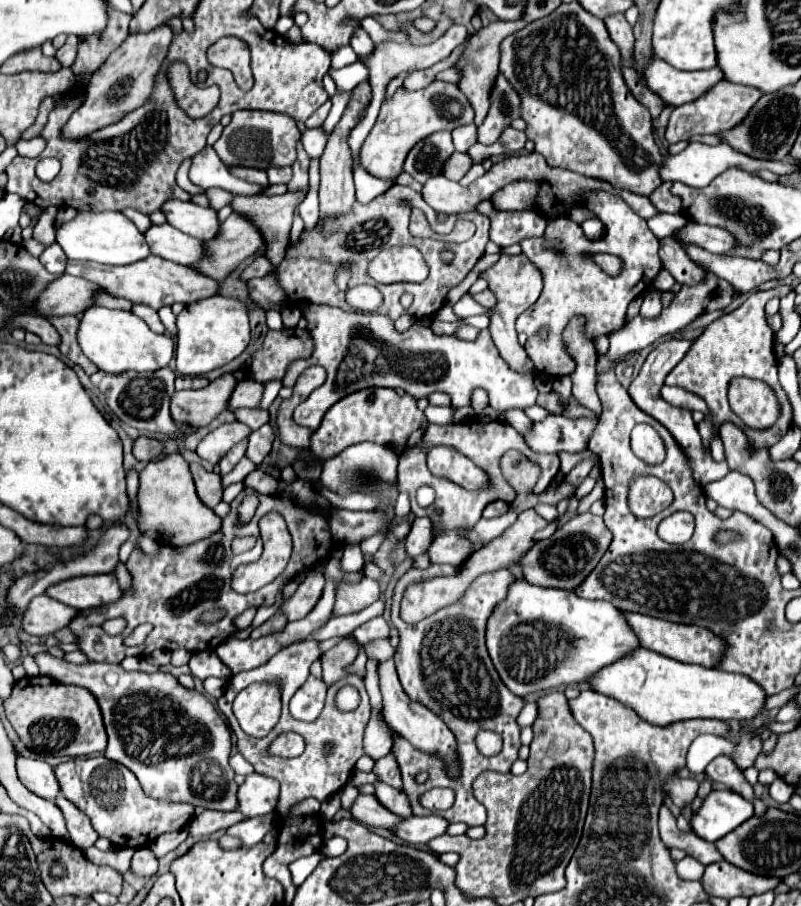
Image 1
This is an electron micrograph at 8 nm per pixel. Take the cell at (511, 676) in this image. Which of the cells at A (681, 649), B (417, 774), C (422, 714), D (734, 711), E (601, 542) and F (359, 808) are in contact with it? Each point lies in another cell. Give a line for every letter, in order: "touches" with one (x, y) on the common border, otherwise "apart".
A: touches (631, 628)
B: touches (488, 651)
C: apart
D: touches (612, 663)
E: touches (547, 586)
F: apart

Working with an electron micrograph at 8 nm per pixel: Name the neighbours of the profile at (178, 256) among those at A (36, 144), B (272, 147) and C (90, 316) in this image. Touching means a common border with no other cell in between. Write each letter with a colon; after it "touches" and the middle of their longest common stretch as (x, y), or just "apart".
A: apart
B: apart
C: apart

